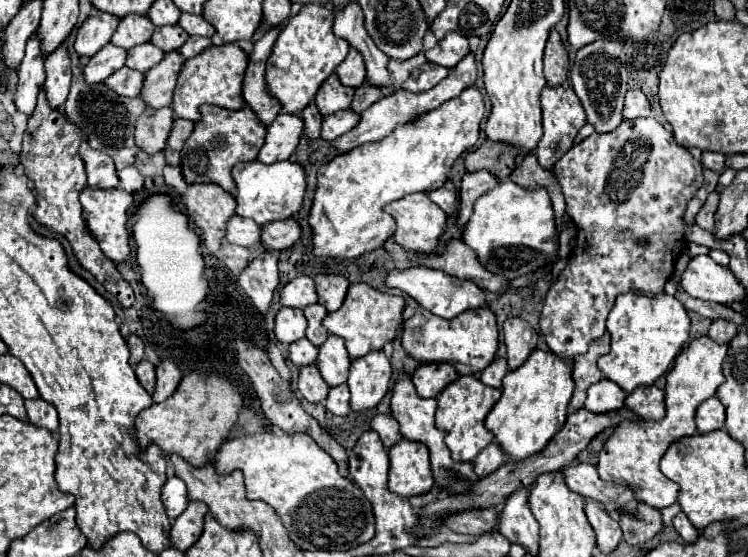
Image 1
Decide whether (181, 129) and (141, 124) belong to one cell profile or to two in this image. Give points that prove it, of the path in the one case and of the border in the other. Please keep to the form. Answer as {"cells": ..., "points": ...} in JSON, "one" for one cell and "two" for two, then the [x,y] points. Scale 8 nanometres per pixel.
{"cells":"two","points":[[164,152],[166,148],[166,141],[169,137],[169,130],[172,130],[174,115]]}

